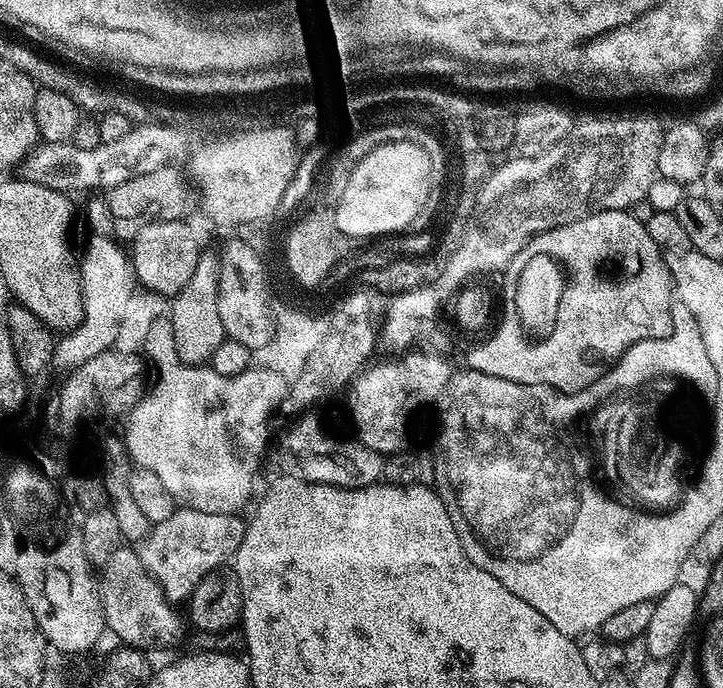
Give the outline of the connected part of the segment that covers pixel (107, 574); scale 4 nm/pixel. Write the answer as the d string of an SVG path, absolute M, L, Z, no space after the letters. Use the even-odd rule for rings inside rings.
M122 546L114 550L114 554L110 554L110 558L102 566L98 583L107 631L113 632L121 640L121 645L149 650L148 648L168 648L179 642L180 635L184 632L180 616L176 613L179 611L169 604L156 579L144 569L135 547Z

